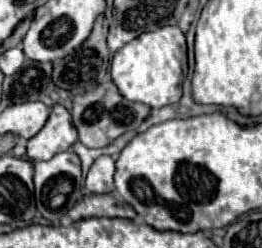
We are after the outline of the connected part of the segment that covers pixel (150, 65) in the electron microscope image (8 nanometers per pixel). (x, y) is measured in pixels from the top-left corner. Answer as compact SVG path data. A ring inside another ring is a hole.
M163 26L159 30L141 34L139 38L125 44L111 62L111 78L123 98L141 102L149 108L163 108L175 104L181 98L183 80L183 58L187 52L185 34L179 26Z

